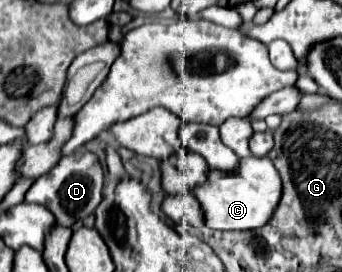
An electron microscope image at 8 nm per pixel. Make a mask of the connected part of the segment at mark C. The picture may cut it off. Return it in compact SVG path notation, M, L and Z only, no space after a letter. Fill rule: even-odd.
M247 157L241 159L241 165L235 173L209 171L209 181L203 187L197 187L195 197L199 199L205 221L211 229L219 231L249 231L259 229L269 223L269 217L281 201L281 175L273 167L269 157Z

